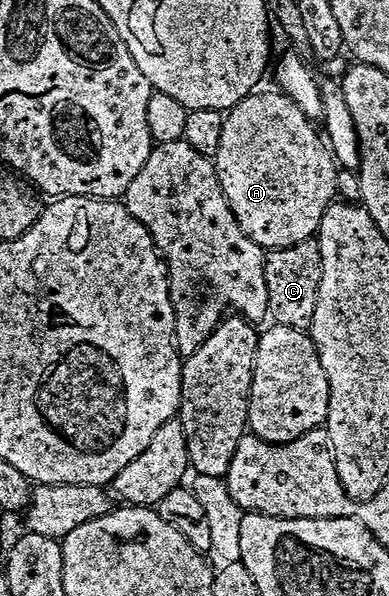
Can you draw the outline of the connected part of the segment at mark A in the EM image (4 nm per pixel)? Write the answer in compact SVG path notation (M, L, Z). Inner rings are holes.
M254 90L246 98L242 98L237 102L234 107L227 109L224 125L222 126L222 139L218 145L218 154L214 158L214 163L218 174L218 182L222 186L222 194L226 194L226 202L234 214L238 226L242 226L242 230L257 246L265 250L271 250L273 248L294 246L294 242L313 239L319 233L322 214L327 210L328 205L333 203L335 197L332 195L336 192L338 165L333 160L332 150L328 147L325 137L318 131L317 125L309 120L306 114L302 114L302 110L298 110L298 102L294 102L287 94L279 90L271 90L272 92L260 91Z

